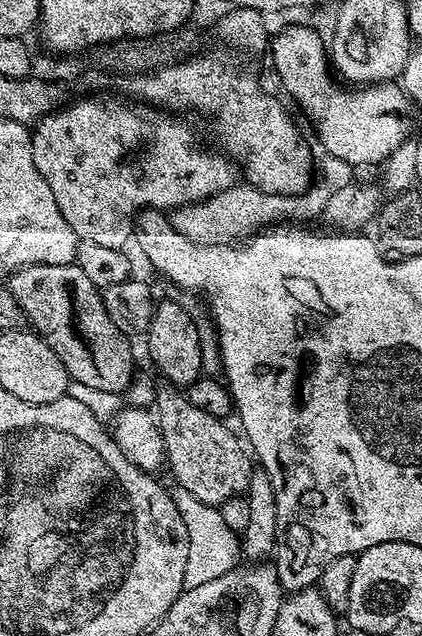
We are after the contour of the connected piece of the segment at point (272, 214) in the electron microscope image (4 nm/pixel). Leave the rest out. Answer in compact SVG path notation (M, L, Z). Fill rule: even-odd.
M328 154L323 158L320 166L318 163L315 179L305 193L297 195L265 193L250 183L241 182L226 189L225 192L214 194L205 201L180 206L171 216L174 228L182 235L188 236L192 242L226 245L246 239L252 233L258 233L284 220L309 222L313 217L320 217L330 197L355 178L354 167L347 161Z

